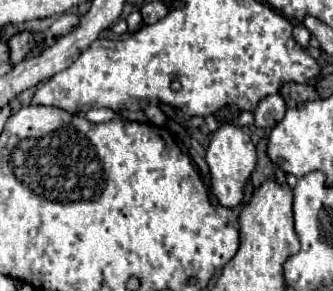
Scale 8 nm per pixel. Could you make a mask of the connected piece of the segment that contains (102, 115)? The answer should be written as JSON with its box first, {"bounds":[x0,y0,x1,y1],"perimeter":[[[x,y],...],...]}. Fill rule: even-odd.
{"bounds":[86,109,118,123],"perimeter":[[[90,109],[86,113],[86,119],[92,121],[92,123],[108,123],[112,119],[116,119],[118,113],[114,113],[112,109]]]}

